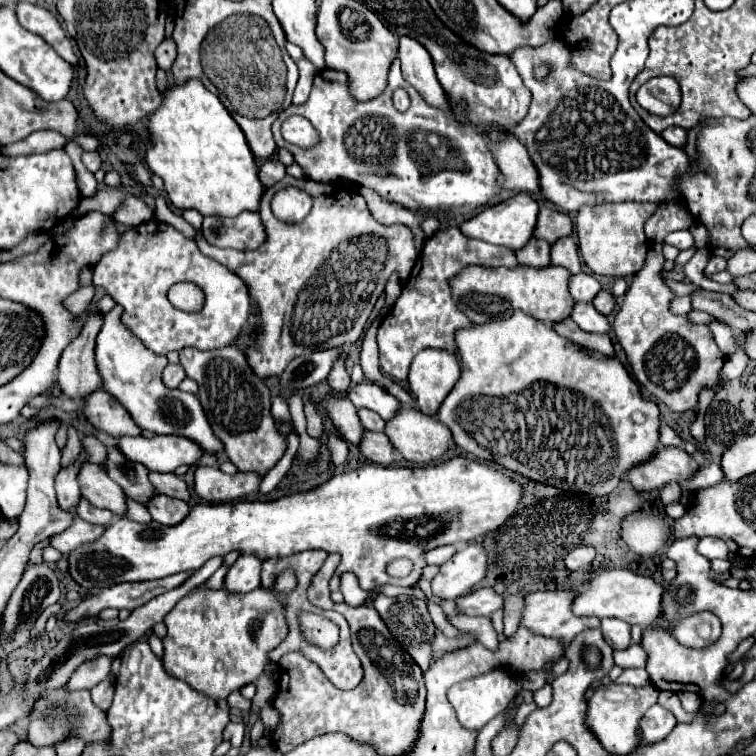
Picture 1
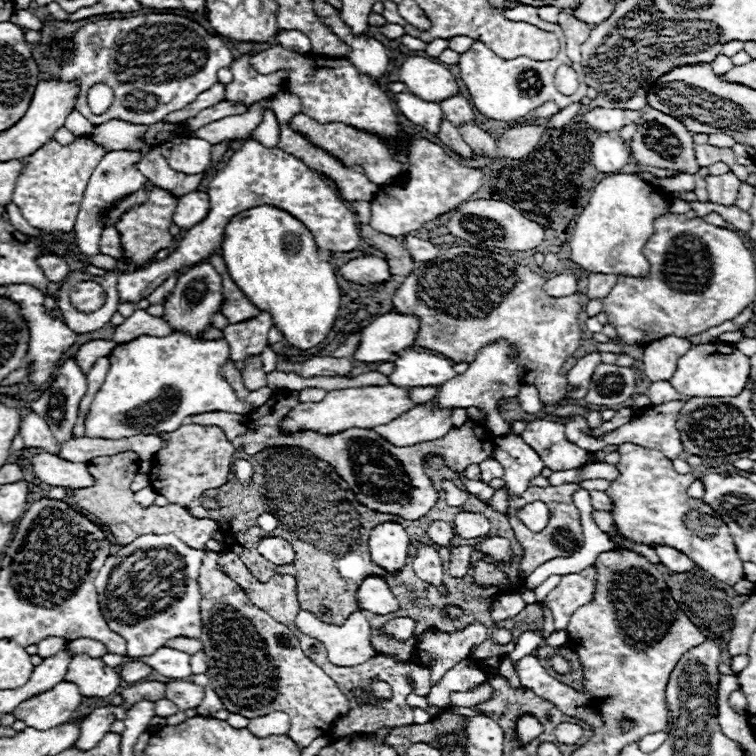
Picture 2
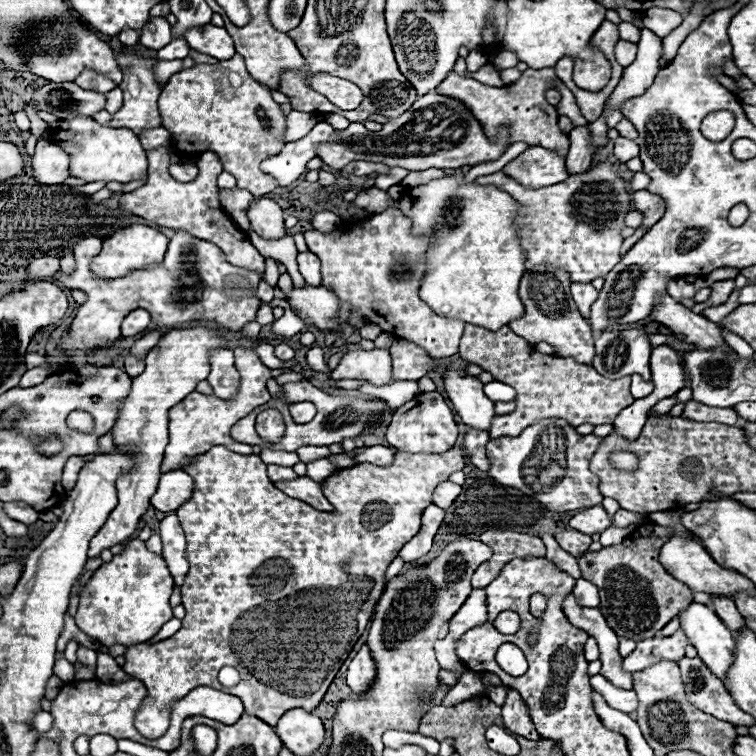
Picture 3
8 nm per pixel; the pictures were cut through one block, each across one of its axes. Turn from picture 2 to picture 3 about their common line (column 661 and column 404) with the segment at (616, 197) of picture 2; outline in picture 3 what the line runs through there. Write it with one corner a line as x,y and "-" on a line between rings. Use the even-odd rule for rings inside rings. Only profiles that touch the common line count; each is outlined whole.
464,174
434,178
416,188
404,190
398,200
404,216
412,220
412,234
426,236
426,228
444,216
448,206
458,206
458,228
446,232
444,242
426,250
426,272
420,284
420,298
440,316
464,320
474,326
498,330
524,312
518,298
518,284
526,270
526,252
520,246
516,216
522,208
508,192
496,186
464,182

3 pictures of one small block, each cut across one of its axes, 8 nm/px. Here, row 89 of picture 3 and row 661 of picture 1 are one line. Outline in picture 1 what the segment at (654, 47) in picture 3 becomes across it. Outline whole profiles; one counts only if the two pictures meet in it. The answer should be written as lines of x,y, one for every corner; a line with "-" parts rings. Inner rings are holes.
632,644
626,650
614,650
614,662
622,664
624,668
646,668
648,654
642,646

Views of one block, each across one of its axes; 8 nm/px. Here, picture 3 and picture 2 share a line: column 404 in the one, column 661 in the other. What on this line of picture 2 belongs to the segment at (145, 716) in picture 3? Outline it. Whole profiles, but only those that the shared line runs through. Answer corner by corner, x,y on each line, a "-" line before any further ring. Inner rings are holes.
620,444
618,452
620,476
605,491
614,500
612,518
618,532
648,546
658,542
678,548
700,568
708,570
714,578
728,586
734,586
740,578
744,578
744,568
728,526
710,506
686,494
696,476
678,474
672,466
672,460
658,450
648,450
636,444

